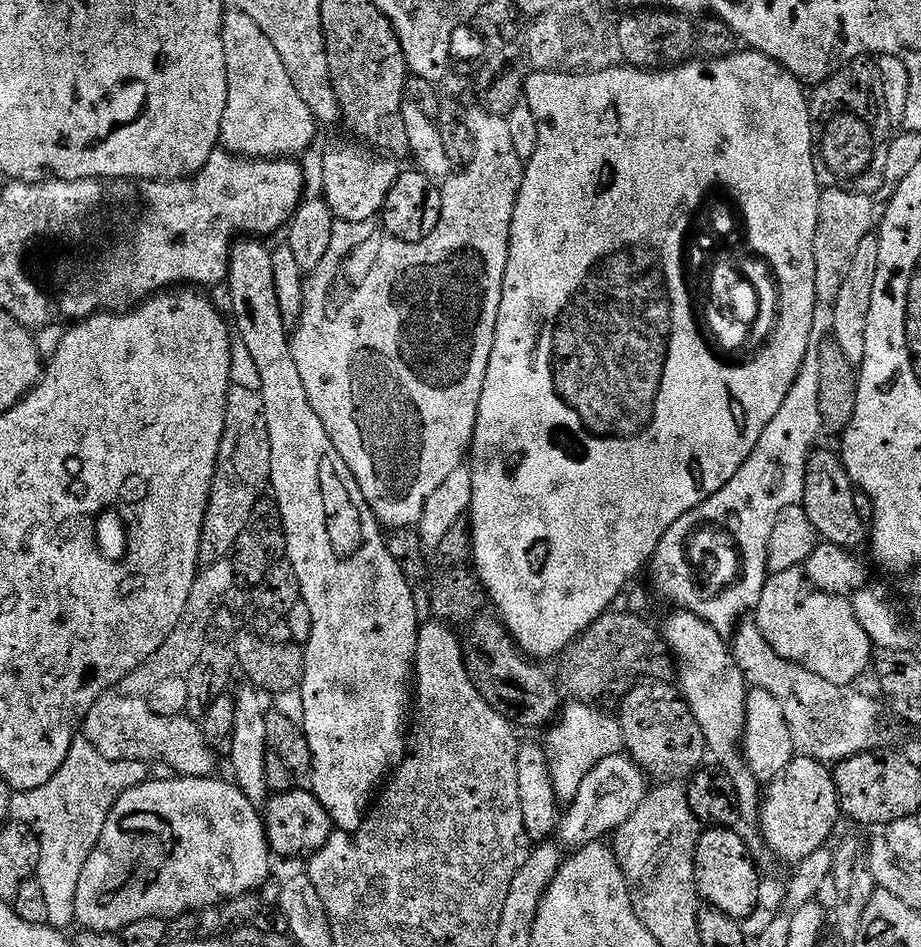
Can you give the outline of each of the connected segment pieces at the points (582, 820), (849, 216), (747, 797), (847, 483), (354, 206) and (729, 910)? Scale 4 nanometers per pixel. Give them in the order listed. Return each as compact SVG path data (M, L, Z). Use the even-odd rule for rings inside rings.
M621 754L602 758L582 782L575 799L570 802L569 812L563 813L559 821L558 837L568 850L579 850L588 844L594 844L611 837L642 806L644 797L650 791L646 773L631 755Z
M848 186L825 187L820 194L818 230L814 234L814 257L817 263L817 298L824 306L836 303L842 282L850 275L850 266L858 255L862 238L873 235L878 224L878 208L871 195Z
M683 610L673 613L666 626L663 625L662 633L676 657L681 693L702 726L708 752L718 756L721 767L734 778L743 819L755 821L762 803L762 782L749 767L740 747L746 732L750 686L737 664L729 641L709 619Z
M813 451L808 461L806 486L802 505L810 522L817 528L819 535L827 543L836 544L839 548L859 549L859 544L866 540L866 524L860 517L860 508L856 505L858 489L852 483L850 474L843 459L832 452Z
M338 142L324 156L322 178L325 199L337 219L361 225L383 211L386 198L401 174L401 167L391 155L360 142Z
M713 827L711 831L703 831L700 844L696 848L696 874L697 888L701 897L711 906L722 910L726 915L735 920L748 917L758 904L760 898L760 872L757 863L748 851L745 837L735 833L732 828Z

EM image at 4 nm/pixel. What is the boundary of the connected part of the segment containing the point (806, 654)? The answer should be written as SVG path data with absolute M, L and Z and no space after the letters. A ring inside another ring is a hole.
M799 567L773 572L754 610L754 621L767 642L784 659L838 684L852 684L870 668L874 645L856 617L851 599L824 592L811 583Z

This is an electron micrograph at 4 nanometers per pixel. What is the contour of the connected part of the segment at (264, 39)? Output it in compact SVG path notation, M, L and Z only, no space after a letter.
M229 7L224 13L224 45L228 55L228 105L220 131L223 147L237 156L249 158L299 157L299 152L306 151L315 142L318 121L292 81L290 70L286 70L286 62L282 62L282 54L278 54L272 39L250 14Z

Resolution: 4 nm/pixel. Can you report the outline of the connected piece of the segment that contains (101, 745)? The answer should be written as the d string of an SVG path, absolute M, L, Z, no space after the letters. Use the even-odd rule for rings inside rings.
M109 694L94 702L83 722L82 732L102 755L111 760L157 760L182 776L212 776L216 768L216 756L211 748L213 745L205 729L201 725L200 729L188 719L187 715L158 714L147 699L139 696Z

